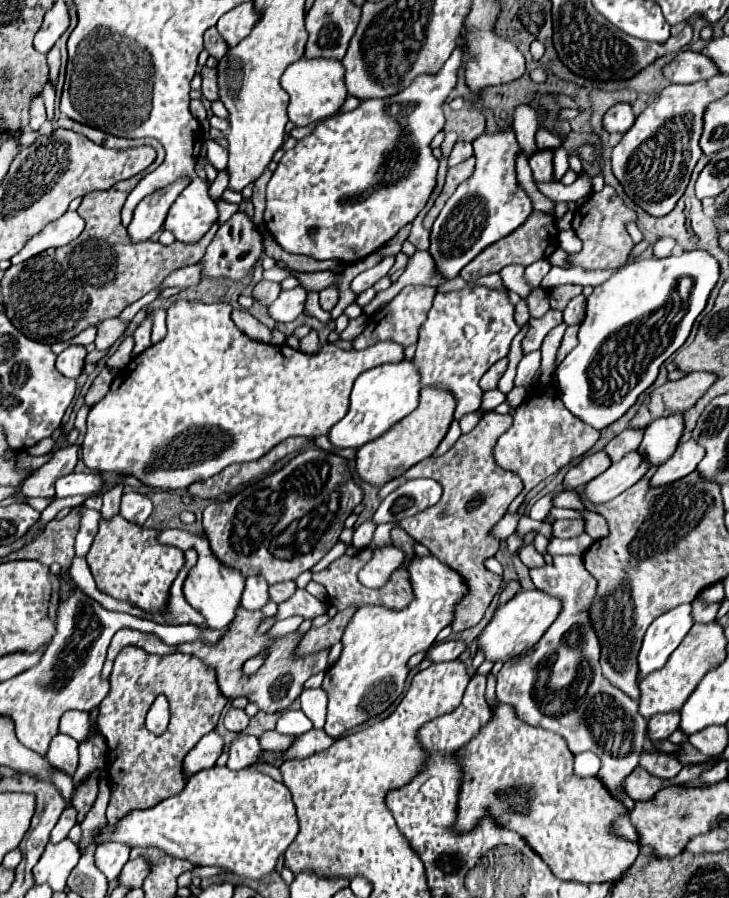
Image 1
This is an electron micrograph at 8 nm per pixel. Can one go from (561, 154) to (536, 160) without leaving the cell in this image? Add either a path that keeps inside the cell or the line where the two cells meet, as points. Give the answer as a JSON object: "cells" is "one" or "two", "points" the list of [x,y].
{"cells":"two","points":[[555,151],[555,159],[553,165],[555,181]]}

